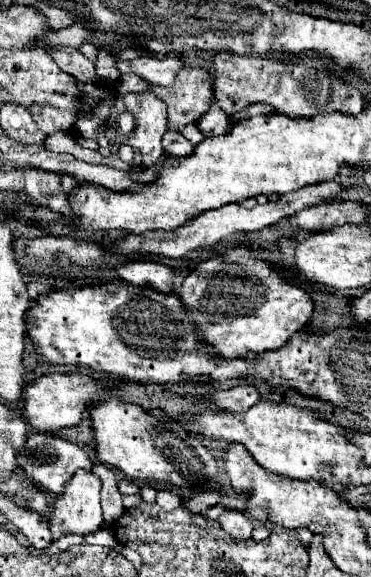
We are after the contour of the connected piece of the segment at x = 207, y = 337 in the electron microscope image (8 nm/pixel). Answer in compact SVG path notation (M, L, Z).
M235 248L235 256L229 250L223 256L203 262L179 288L187 314L195 318L197 334L205 344L213 346L223 358L239 358L247 352L277 350L309 324L313 298L303 288L275 274L271 264L257 252Z

